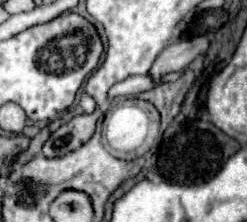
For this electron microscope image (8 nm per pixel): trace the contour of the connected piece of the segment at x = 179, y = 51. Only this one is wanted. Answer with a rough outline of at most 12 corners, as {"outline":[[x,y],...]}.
{"outline":[[208,37],[168,45],[150,67],[154,83],[184,71],[206,49]]}

